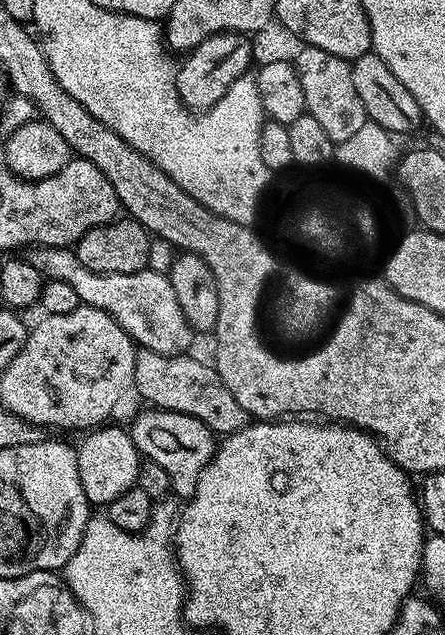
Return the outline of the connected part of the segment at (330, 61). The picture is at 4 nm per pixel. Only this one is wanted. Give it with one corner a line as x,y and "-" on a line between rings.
312,44
300,47
300,52
293,56
297,70
297,78
301,78
301,90
305,94
306,115
317,118
325,134
337,146
345,142
345,138
353,138
361,126
369,123
365,106
353,86
353,70
351,61
337,58
337,54
329,54
329,50
321,50

